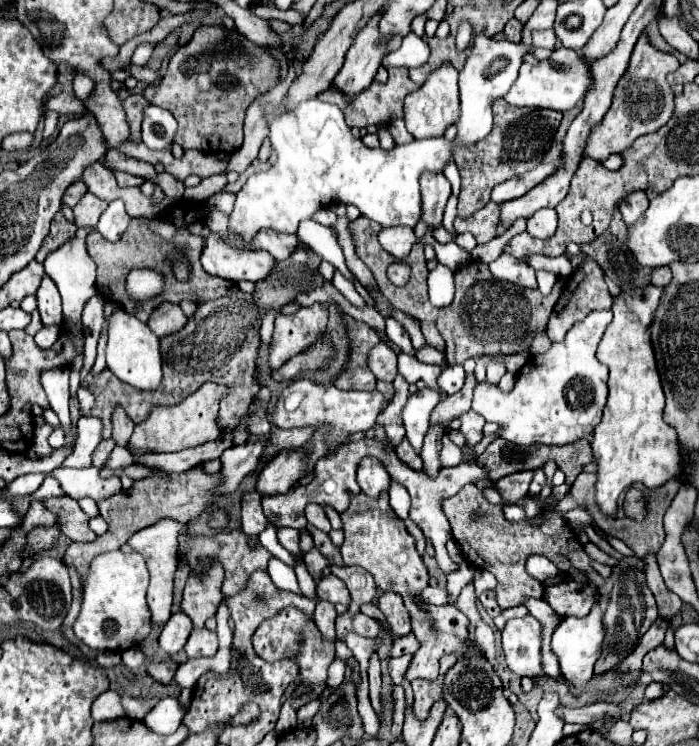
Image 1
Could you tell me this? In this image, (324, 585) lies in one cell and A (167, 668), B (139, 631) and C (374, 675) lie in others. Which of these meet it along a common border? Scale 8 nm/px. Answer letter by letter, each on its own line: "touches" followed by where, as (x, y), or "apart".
A: apart
B: apart
C: apart

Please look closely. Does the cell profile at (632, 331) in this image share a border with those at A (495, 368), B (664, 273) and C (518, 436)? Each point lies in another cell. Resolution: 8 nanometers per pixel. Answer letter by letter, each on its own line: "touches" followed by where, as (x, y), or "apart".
A: apart
B: touches (657, 285)
C: touches (607, 373)

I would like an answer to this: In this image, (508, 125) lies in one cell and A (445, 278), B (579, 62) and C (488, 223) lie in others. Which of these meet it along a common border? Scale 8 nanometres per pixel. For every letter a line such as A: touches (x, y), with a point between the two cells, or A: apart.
A: apart
B: touches (531, 107)
C: touches (474, 212)

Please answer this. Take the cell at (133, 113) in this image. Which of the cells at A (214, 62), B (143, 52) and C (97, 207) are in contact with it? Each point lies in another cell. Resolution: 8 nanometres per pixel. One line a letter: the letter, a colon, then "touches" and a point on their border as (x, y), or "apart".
A: touches (146, 98)
B: apart
C: apart

